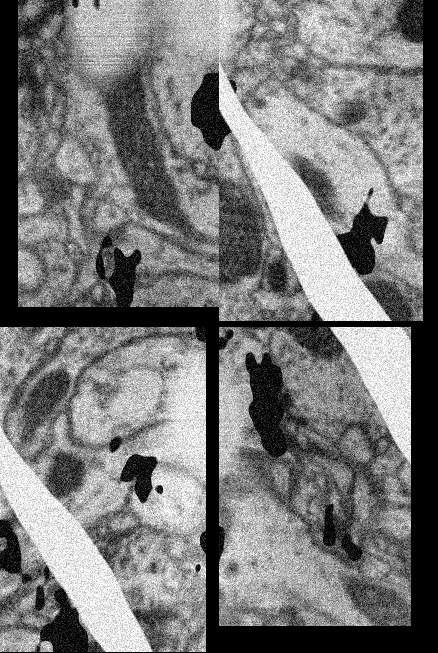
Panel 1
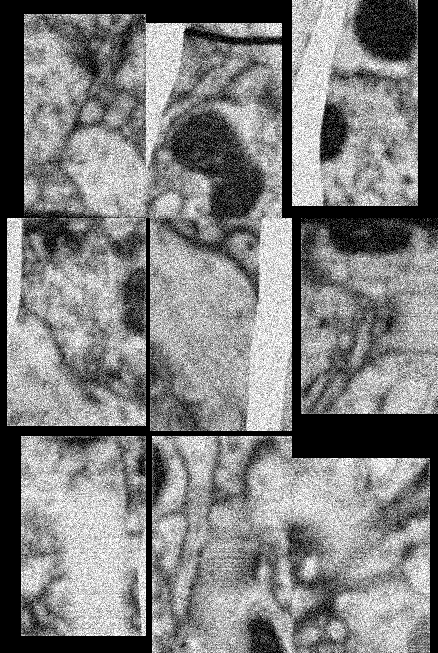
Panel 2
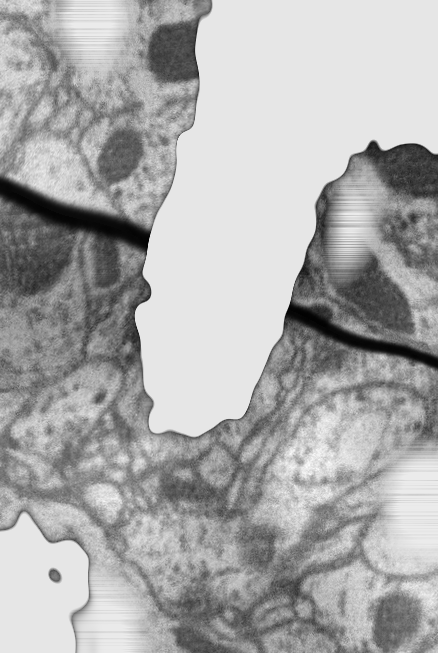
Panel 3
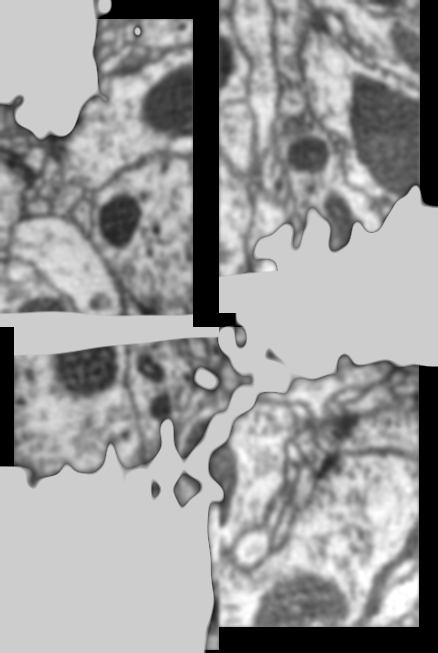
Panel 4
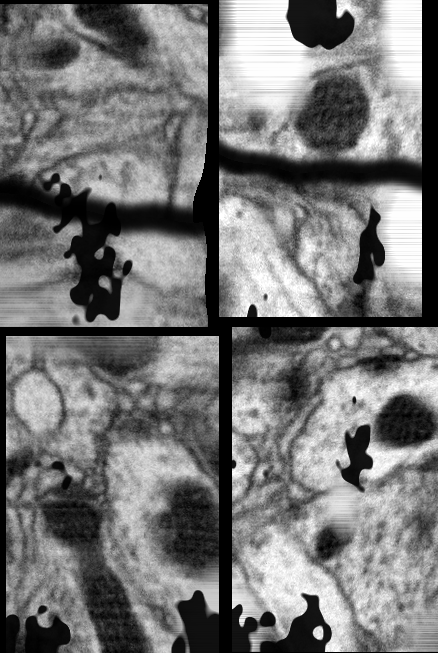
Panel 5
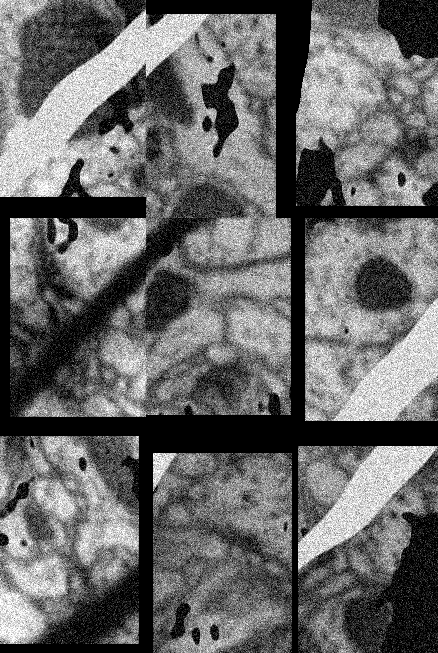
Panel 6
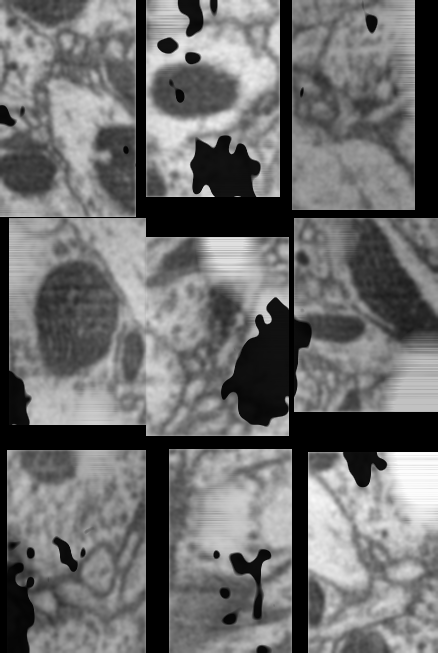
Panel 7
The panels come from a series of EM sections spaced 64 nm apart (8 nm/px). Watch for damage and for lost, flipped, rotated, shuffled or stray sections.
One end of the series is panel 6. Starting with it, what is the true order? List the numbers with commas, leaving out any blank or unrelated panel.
6, 1, 5, 7, 3, 2, 4

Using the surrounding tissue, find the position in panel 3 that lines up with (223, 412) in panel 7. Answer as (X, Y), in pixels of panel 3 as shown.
(68, 111)

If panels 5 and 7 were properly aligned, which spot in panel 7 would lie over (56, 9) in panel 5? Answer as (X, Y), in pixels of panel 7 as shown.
(339, 289)

